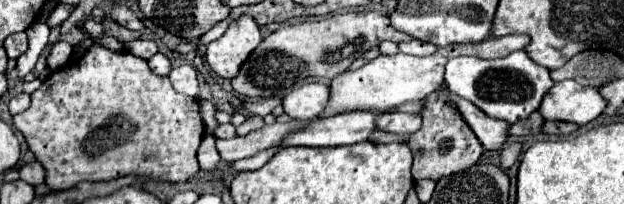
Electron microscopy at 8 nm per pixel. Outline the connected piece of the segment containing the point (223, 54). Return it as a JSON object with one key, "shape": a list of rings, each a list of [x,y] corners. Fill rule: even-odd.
{"shape":[[[240,16],[218,40],[208,44],[206,62],[218,76],[230,80],[260,42],[262,36],[256,20],[252,16]]]}

